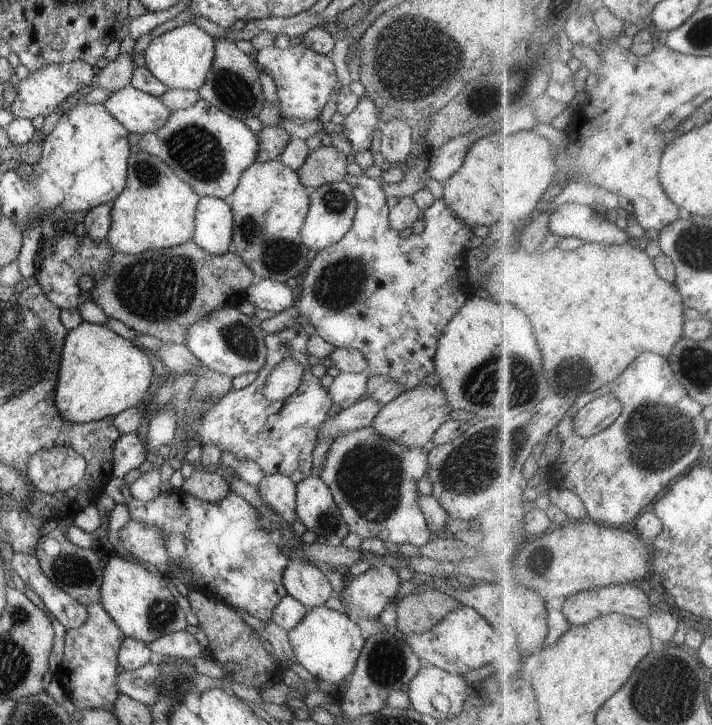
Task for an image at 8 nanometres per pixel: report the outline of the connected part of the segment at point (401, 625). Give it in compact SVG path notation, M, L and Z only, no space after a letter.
M425 589L396 600L395 628L402 636L430 631L461 603L444 591Z

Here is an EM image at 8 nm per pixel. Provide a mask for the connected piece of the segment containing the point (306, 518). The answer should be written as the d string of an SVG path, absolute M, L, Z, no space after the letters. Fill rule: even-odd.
M310 475L296 483L296 514L317 536L316 542L338 546L350 532L328 485Z

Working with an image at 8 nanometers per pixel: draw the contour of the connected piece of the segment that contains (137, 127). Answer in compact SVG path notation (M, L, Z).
M132 85L113 92L103 105L129 133L141 135L156 132L171 115L160 97L142 92Z

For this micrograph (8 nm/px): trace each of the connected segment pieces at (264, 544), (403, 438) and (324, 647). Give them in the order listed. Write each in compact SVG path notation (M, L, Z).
M172 487L169 492L160 493L149 501L128 497L126 506L132 521L161 529L165 549L174 563L187 561L192 591L200 590L207 597L251 614L258 620L271 620L274 607L287 595L283 572L290 560L281 551L275 535L265 527L259 512L247 500L229 492L224 500L206 502L184 492L181 488Z
M422 384L402 391L400 396L385 404L370 426L384 438L401 442L410 448L423 447L428 440L433 440L435 432L442 424L452 419L452 411L454 410L442 387Z
M325 605L309 608L304 618L287 631L287 635L297 663L316 676L317 680L328 682L328 689L337 693L340 682L348 674L352 674L366 640L357 622L340 611L328 609Z

